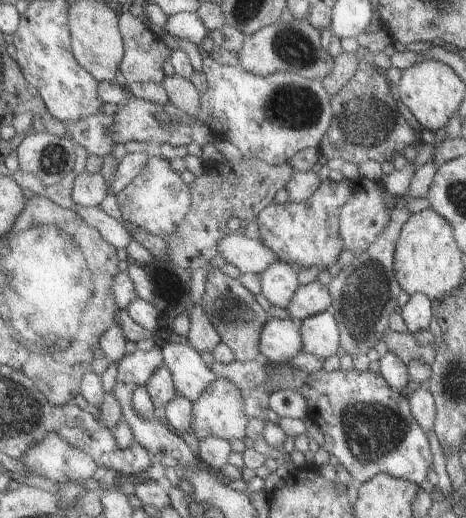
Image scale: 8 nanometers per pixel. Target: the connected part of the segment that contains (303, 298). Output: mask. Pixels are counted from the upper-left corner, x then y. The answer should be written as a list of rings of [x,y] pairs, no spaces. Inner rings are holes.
[[[316,279],[310,284],[298,286],[290,304],[284,309],[292,319],[300,322],[316,312],[328,310],[330,304],[332,304],[332,296],[327,288]]]

